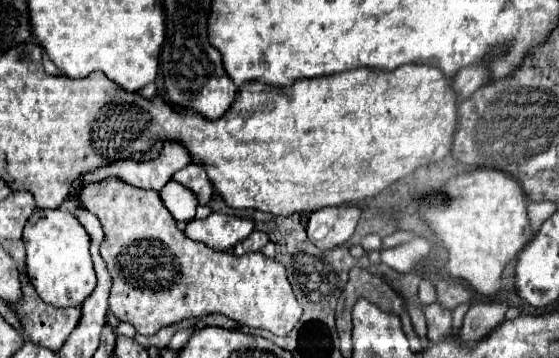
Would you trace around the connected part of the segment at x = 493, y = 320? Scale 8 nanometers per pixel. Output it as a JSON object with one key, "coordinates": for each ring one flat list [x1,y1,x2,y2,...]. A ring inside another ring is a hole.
{"coordinates":[[476,302,464,316,462,338,482,338,486,330,498,326,510,306,506,302]]}

